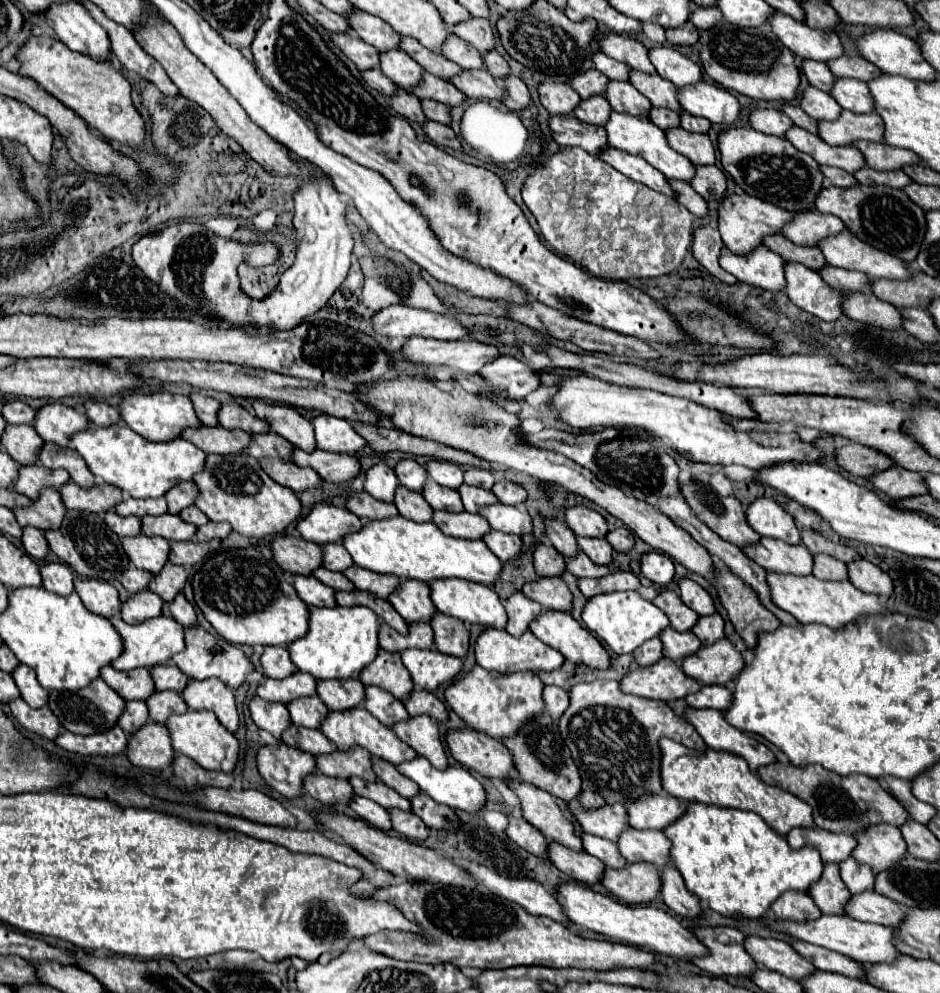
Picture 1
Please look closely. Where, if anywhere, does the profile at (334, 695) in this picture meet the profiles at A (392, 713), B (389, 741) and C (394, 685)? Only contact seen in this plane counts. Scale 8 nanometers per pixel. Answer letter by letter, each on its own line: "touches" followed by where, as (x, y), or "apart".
A: touches (364, 696)
B: touches (346, 709)
C: touches (361, 682)

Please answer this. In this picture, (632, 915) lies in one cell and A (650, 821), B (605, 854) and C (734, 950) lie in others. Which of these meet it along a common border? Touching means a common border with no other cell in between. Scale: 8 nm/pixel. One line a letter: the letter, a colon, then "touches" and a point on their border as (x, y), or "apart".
A: apart
B: apart
C: touches (704, 945)

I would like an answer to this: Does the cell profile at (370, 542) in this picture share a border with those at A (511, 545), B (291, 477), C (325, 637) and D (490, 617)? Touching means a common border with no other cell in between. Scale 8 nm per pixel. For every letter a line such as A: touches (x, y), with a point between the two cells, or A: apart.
A: touches (492, 551)
B: apart
C: apart
D: touches (461, 579)

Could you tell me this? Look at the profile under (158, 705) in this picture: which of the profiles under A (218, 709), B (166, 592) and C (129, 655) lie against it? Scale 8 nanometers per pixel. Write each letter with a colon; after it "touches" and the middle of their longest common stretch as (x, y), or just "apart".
A: touches (185, 701)
B: apart
C: apart

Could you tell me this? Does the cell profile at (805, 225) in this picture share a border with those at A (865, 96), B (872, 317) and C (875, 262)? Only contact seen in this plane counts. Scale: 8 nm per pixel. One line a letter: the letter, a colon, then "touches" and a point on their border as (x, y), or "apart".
A: apart
B: apart
C: touches (830, 236)

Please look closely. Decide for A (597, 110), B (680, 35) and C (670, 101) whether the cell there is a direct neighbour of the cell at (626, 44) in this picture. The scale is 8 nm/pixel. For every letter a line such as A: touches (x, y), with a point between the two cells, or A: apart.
A: apart
B: apart
C: touches (643, 72)

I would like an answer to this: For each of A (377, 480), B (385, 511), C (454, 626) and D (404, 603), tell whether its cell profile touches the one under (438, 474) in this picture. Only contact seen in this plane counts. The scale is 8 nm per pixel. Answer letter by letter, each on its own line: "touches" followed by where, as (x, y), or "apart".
A: apart
B: apart
C: apart
D: apart

